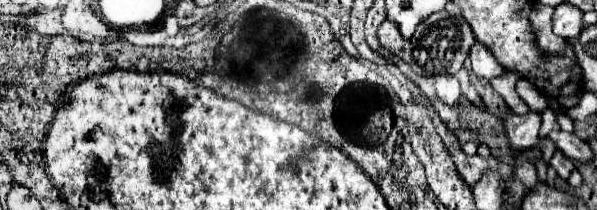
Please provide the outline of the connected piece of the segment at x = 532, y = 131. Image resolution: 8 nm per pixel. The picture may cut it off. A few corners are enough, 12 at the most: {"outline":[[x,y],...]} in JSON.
{"outline":[[506,114],[512,152],[538,145],[540,114]]}

